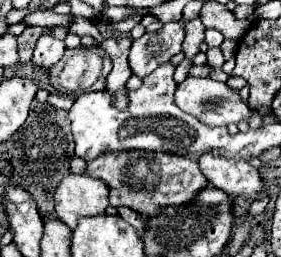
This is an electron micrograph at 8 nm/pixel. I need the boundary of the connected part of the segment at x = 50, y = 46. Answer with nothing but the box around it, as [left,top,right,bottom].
[33,33,65,67]

